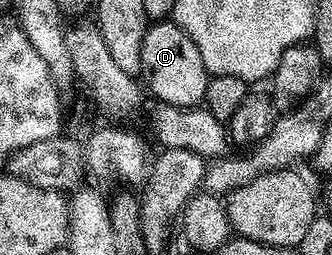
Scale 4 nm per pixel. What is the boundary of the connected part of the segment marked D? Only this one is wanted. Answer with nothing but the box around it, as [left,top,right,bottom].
[140,19,211,107]

